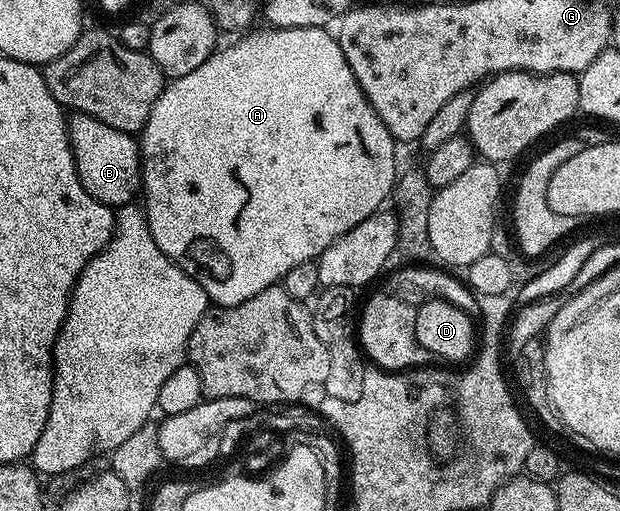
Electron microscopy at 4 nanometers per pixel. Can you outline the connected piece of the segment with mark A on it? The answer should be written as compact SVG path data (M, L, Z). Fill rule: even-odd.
M261 26L258 32L253 31L248 31L245 34L247 36L242 35L240 38L237 38L242 38L242 40L237 40L234 44L227 45L226 48L224 46L218 47L209 55L207 62L203 62L203 66L198 66L196 70L191 70L191 74L183 74L183 78L179 78L178 80L169 80L165 85L165 89L159 94L155 106L151 106L151 114L147 118L147 122L141 127L139 133L139 147L141 149L141 192L143 193L143 200L145 196L143 207L145 209L147 222L151 226L151 238L155 238L155 246L159 246L159 250L163 250L163 254L167 254L169 260L172 260L174 264L178 264L191 278L195 278L195 282L199 282L199 286L203 286L203 290L209 295L209 299L214 305L223 308L239 306L243 302L247 302L247 298L255 298L255 294L280 285L285 279L287 270L291 270L293 267L299 266L308 260L316 261L317 257L323 254L323 250L327 250L327 246L331 246L331 242L335 242L340 236L347 234L347 230L359 226L359 222L363 222L377 212L382 211L384 204L381 203L384 200L388 201L392 197L399 175L399 167L397 168L398 145L395 143L392 134L387 130L387 126L383 126L383 118L379 118L379 114L375 114L371 102L367 102L367 98L363 94L363 90L359 86L359 82L355 78L351 66L347 66L347 58L339 46L336 35L328 27L271 28Z

